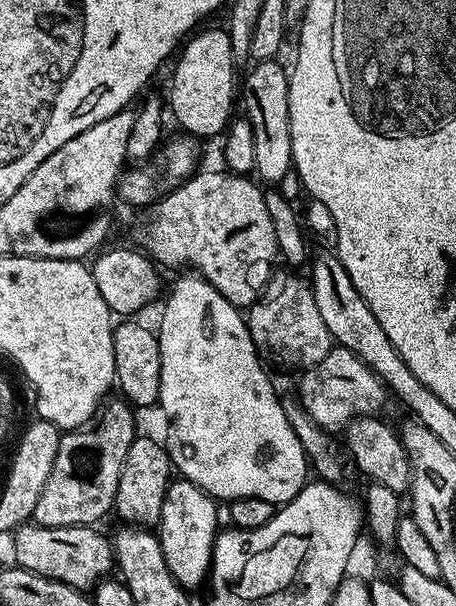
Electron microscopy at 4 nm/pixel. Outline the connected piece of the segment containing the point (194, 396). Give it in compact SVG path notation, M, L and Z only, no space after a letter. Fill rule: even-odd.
M182 274L178 281L165 293L166 305L162 308L162 325L156 328L158 345L160 346L160 394L158 404L166 411L166 416L170 419L170 429L166 432L164 447L170 453L170 463L176 469L177 475L183 480L190 480L200 490L204 490L208 495L213 496L215 501L229 502L240 498L264 498L264 502L272 502L275 506L281 506L296 498L300 490L307 484L306 468L308 472L308 461L306 451L302 448L300 438L296 438L296 430L286 417L286 409L283 401L278 401L278 396L274 393L274 384L270 381L268 373L262 369L264 360L259 355L257 346L253 344L247 328L247 321L243 313L224 298L207 280L202 279L197 274Z

